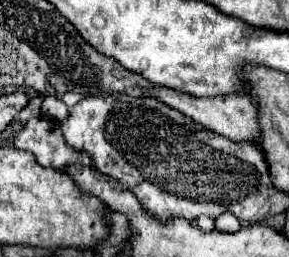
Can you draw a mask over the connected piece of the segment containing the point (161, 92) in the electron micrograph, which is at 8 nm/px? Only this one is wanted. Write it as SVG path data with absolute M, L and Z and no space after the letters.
M156 87L154 91L148 91L148 93L162 99L172 109L178 109L180 113L184 113L192 121L204 125L206 129L210 129L218 135L224 135L232 141L258 141L260 139L260 123L258 123L256 101L246 93L228 95L228 97L202 97L202 99L186 95L186 93L176 93L174 89L166 89L166 87Z

